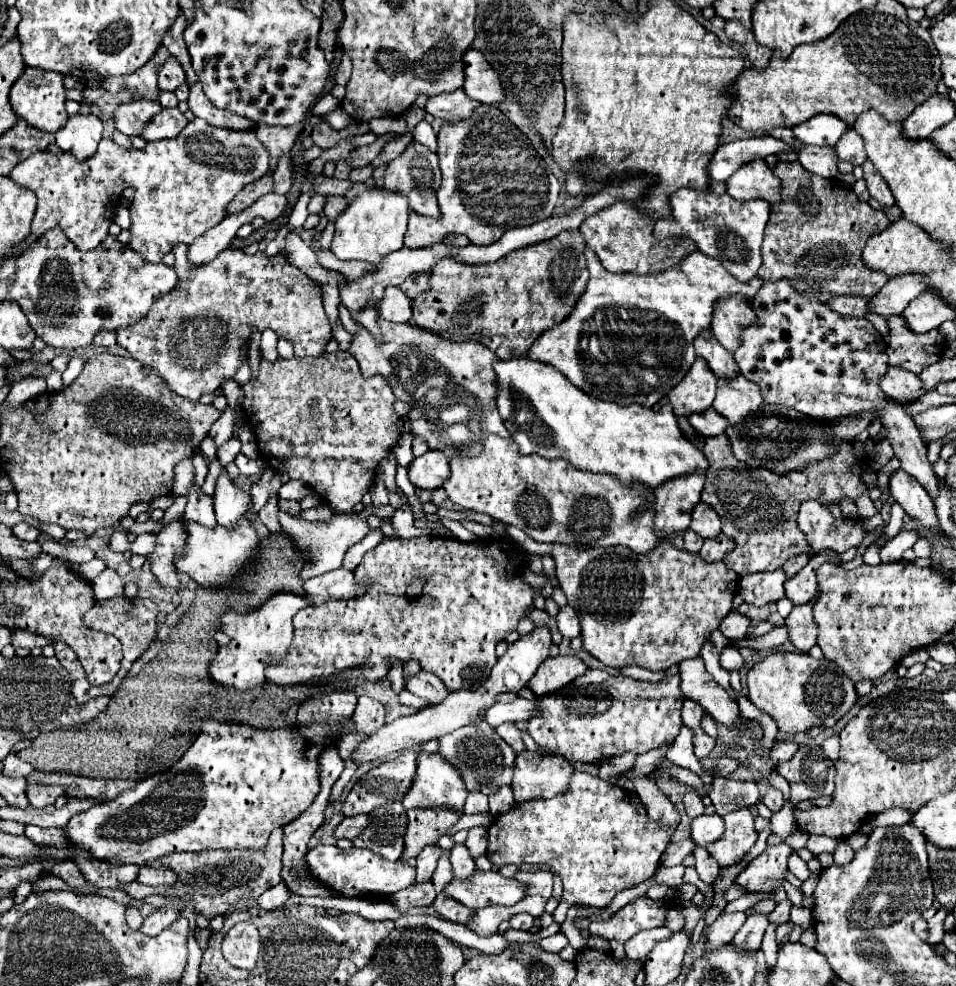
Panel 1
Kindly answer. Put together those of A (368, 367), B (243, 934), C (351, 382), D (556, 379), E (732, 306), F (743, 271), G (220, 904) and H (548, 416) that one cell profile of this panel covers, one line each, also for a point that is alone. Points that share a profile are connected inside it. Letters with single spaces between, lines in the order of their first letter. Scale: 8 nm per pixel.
A
B
C
D H
E
F
G

